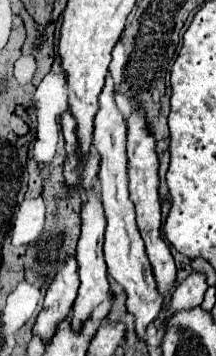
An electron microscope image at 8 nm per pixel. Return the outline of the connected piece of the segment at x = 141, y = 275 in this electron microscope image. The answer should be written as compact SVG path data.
M106 78L106 86L100 94L100 110L94 118L94 150L100 156L100 170L98 176L102 180L102 202L104 202L104 214L108 220L106 234L104 234L104 258L108 266L108 274L124 288L128 296L128 310L134 314L136 332L142 338L144 328L148 322L152 322L158 312L162 310L164 300L160 298L152 274L150 260L146 256L144 242L140 238L140 230L134 220L134 204L128 198L128 178L126 178L126 120L122 112L116 108L112 98L112 78Z

